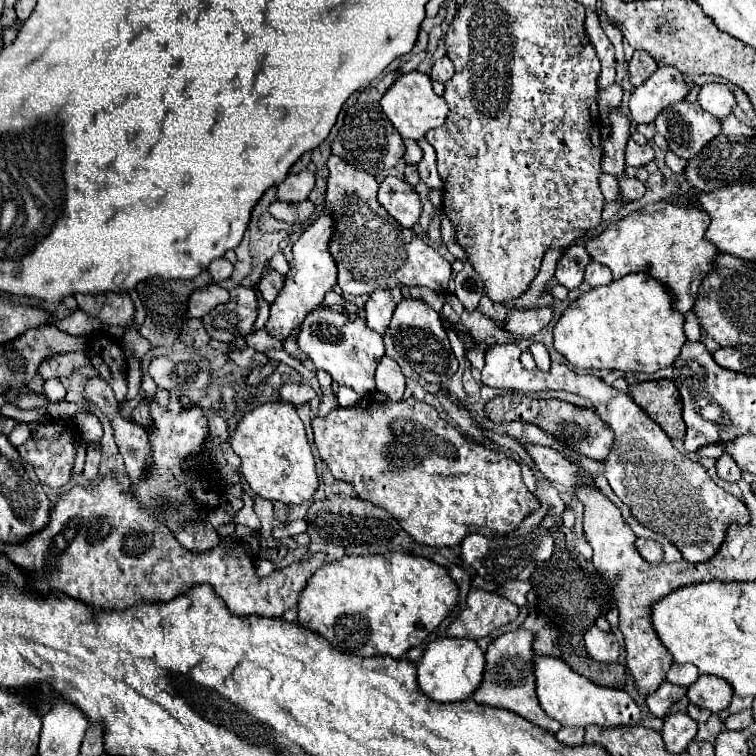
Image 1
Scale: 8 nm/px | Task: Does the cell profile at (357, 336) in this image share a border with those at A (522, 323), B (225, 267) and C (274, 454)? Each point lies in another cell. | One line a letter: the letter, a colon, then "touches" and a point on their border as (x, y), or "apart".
A: apart
B: apart
C: apart

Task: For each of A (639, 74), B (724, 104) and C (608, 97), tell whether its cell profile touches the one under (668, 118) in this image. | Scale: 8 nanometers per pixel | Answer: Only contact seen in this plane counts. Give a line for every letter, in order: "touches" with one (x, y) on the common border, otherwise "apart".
A: apart
B: touches (709, 112)
C: apart

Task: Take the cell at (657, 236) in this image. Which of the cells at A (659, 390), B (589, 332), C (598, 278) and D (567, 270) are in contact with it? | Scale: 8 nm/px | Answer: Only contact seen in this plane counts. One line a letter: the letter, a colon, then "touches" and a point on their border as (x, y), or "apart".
A: apart
B: touches (659, 283)
C: touches (606, 266)
D: touches (587, 252)

